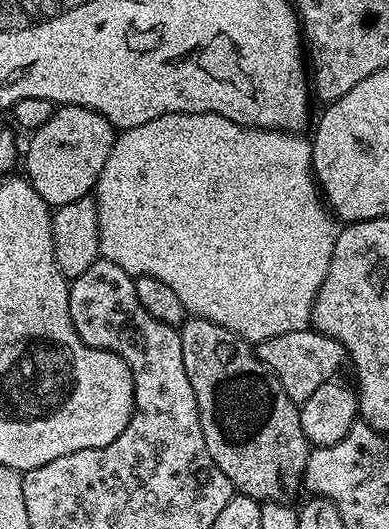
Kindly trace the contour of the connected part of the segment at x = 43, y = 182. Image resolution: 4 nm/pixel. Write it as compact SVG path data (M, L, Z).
M58 106L48 124L29 135L30 147L24 150L25 177L47 206L72 204L72 200L85 198L93 191L100 168L104 168L104 160L108 160L108 152L112 152L115 137L114 125L99 110L87 106Z

